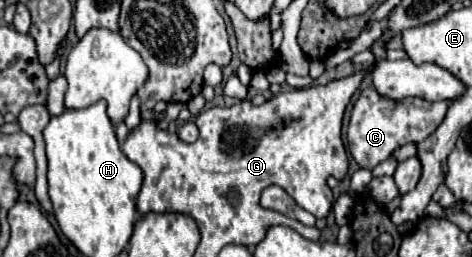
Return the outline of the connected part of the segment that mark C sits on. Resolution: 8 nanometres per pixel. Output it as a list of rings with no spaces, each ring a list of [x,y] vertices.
[[[367,87],[357,99],[351,113],[349,131],[347,131],[349,151],[359,167],[373,169],[405,143],[421,143],[423,139],[427,139],[445,119],[447,107],[449,107],[449,101],[431,103],[419,97],[407,97],[407,99],[395,101],[379,95],[375,87]]]

